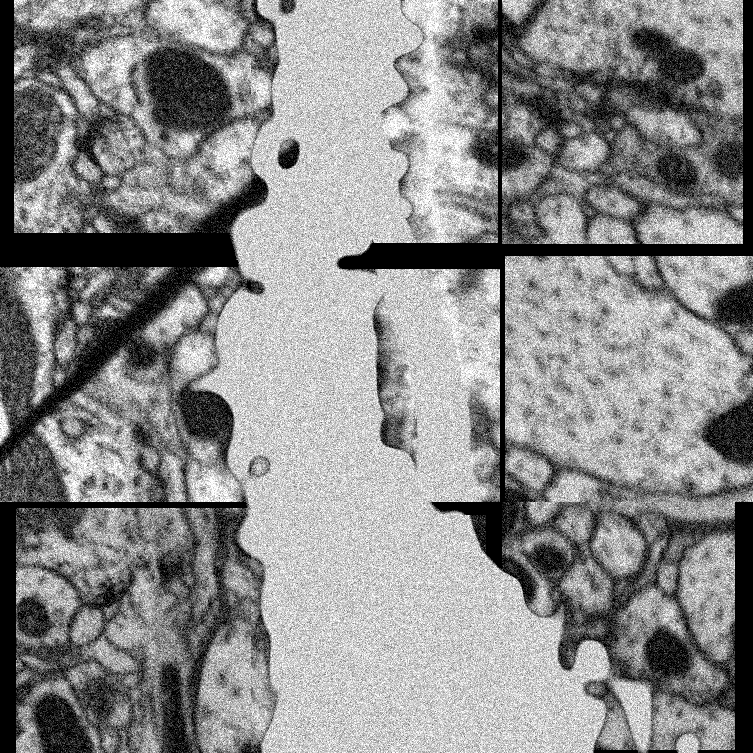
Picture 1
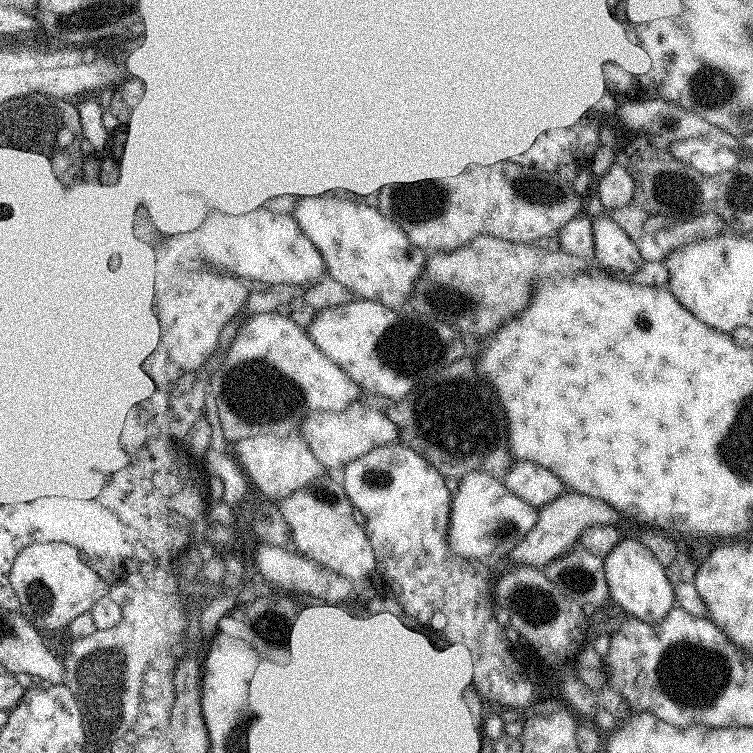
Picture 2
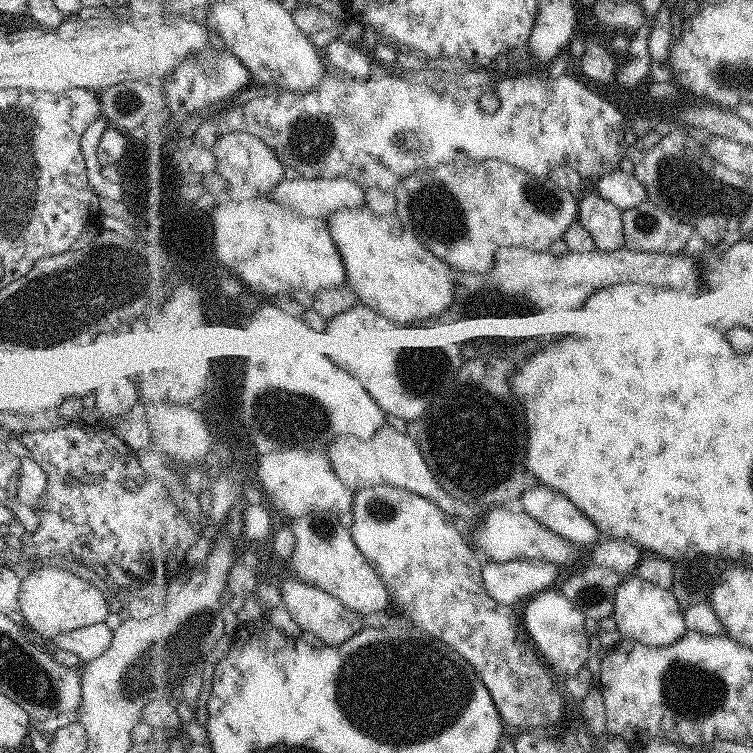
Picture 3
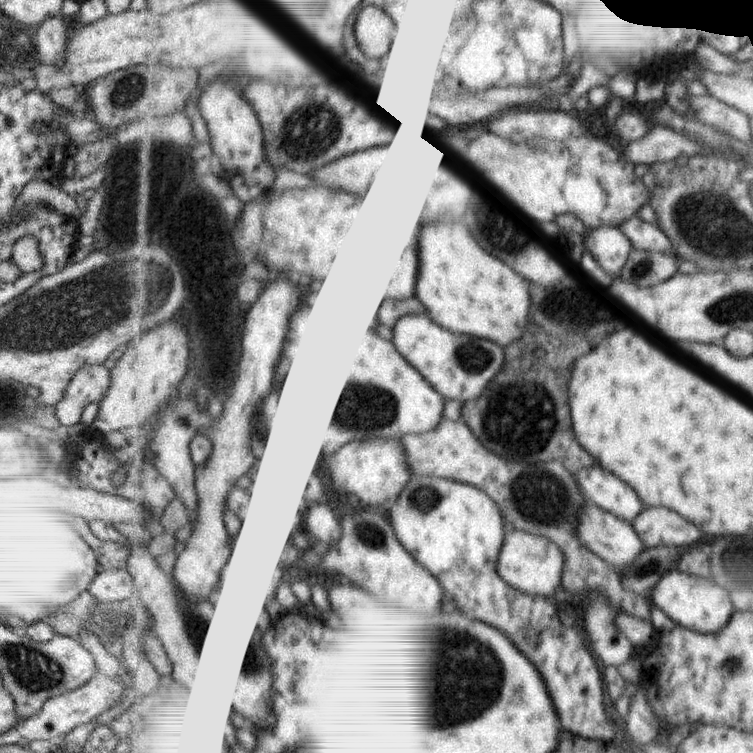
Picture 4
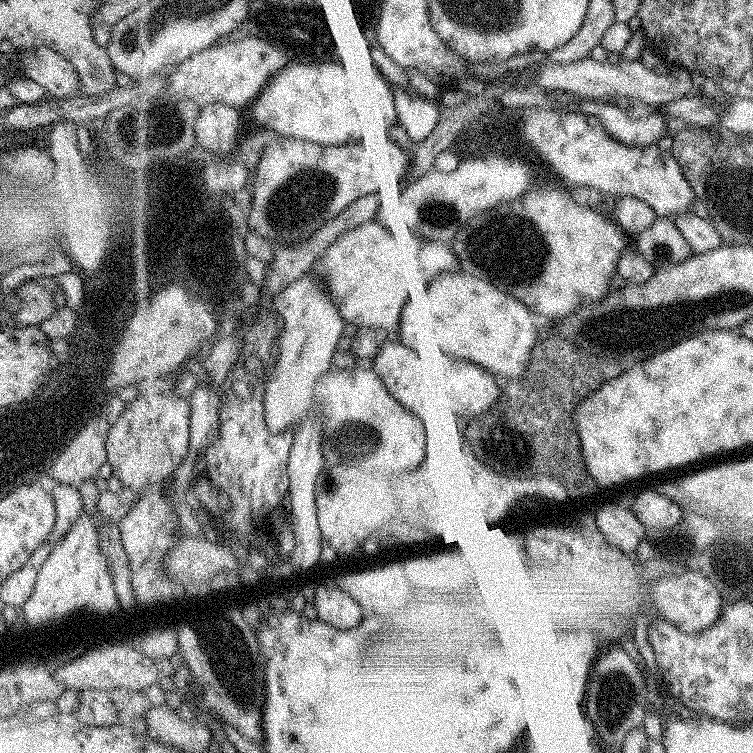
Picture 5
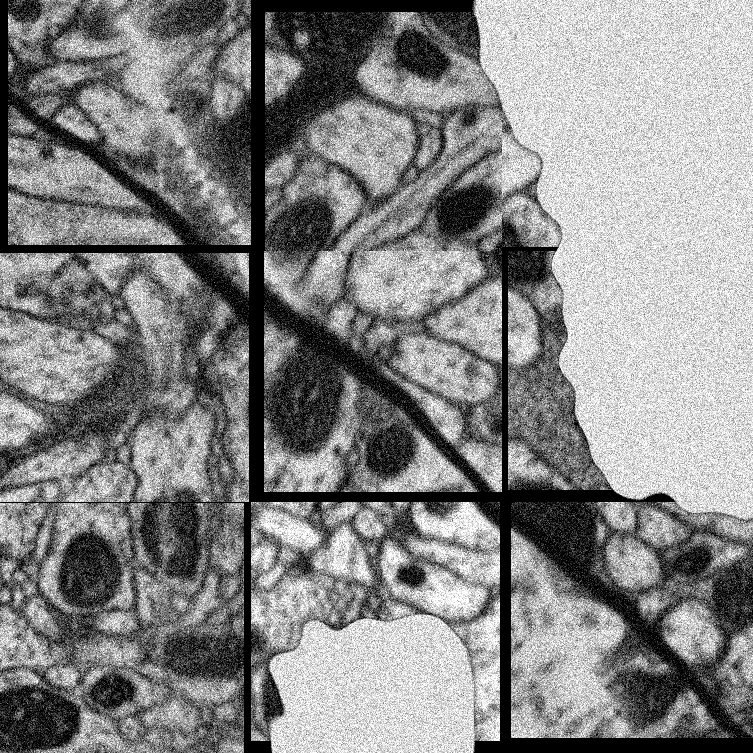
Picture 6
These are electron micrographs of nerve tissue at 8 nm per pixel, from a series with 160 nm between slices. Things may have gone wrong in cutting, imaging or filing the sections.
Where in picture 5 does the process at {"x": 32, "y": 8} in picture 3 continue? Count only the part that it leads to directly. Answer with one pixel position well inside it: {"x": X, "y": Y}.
{"x": 85, "y": 229}

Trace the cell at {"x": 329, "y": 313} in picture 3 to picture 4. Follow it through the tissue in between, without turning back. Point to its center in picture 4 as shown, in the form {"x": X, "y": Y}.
{"x": 389, "y": 312}

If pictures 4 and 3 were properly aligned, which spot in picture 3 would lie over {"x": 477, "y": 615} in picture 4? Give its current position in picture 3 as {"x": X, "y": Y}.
{"x": 449, "y": 627}

